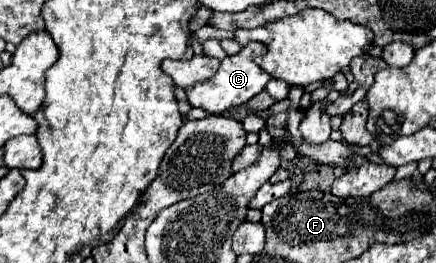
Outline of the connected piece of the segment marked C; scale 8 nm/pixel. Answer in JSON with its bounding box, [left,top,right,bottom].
[186,42,270,114]

